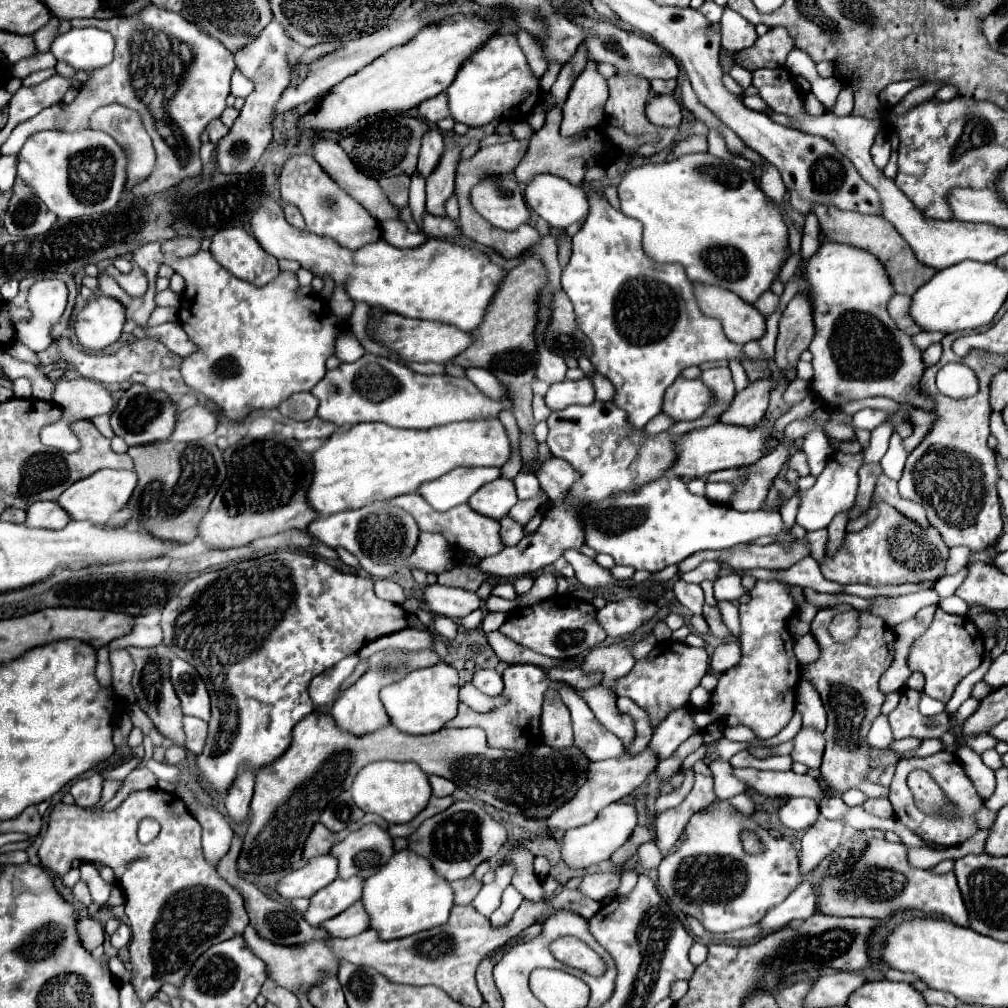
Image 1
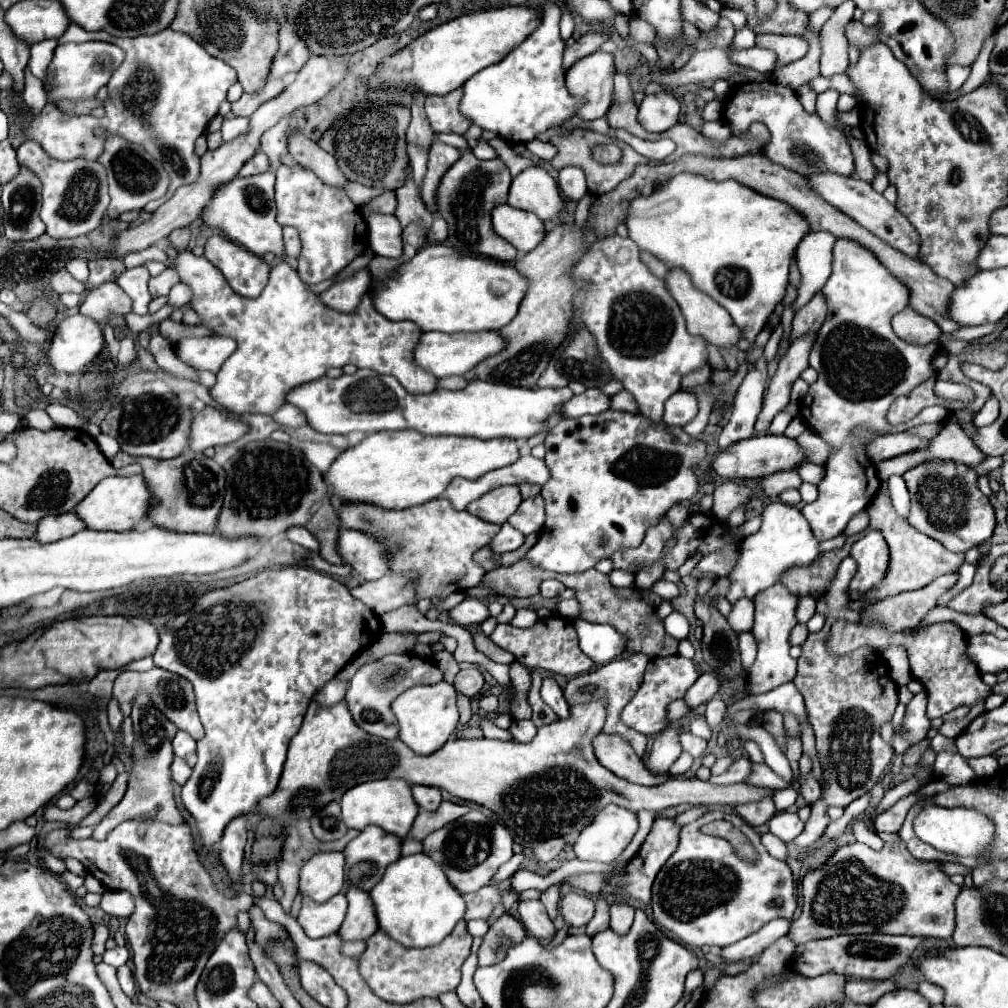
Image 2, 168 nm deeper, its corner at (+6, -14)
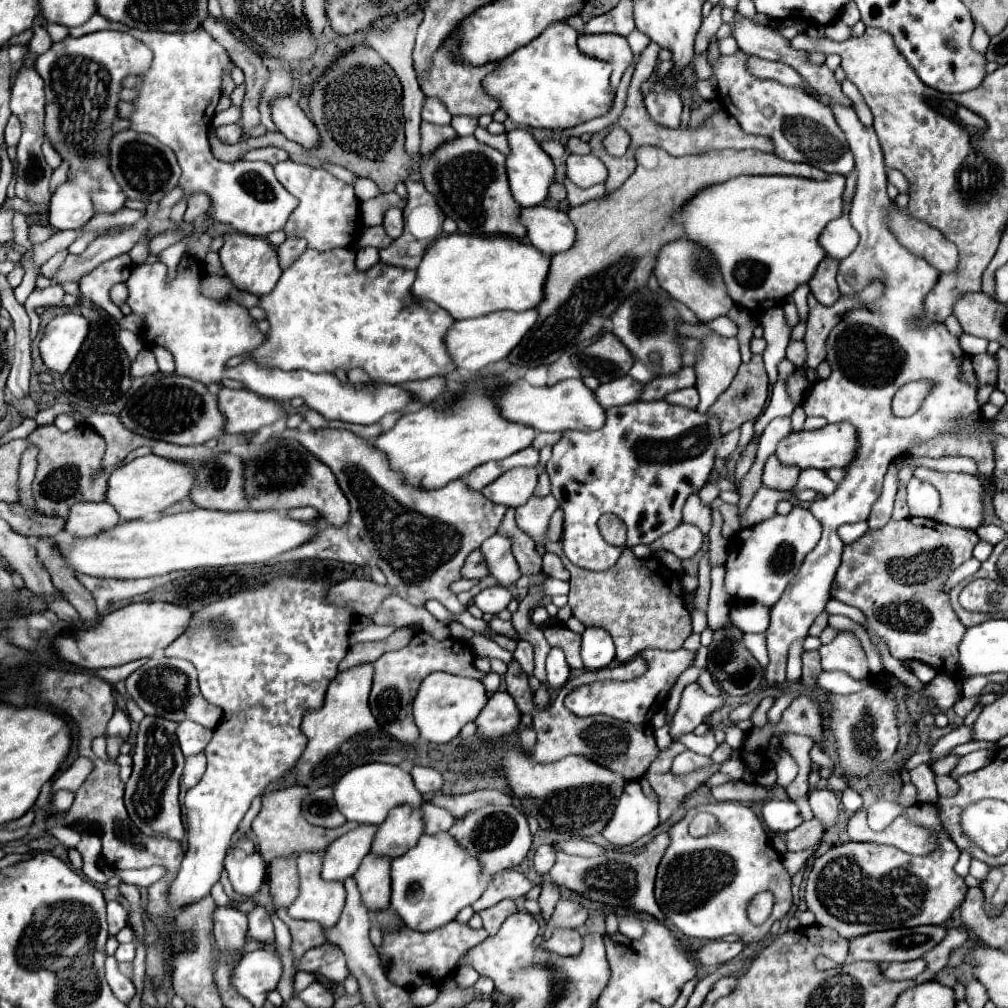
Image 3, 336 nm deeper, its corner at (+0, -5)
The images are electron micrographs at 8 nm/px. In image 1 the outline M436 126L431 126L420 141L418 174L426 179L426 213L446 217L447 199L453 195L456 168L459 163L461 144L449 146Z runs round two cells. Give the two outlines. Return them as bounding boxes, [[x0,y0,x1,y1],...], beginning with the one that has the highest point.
[[418,126,446,179],[426,144,461,217]]

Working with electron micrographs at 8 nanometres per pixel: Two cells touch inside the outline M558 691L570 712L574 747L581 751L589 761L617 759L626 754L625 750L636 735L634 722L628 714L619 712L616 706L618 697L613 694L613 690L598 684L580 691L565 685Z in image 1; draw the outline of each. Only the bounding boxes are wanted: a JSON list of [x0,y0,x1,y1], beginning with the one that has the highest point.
[[580,684,636,749],[558,685,626,761]]

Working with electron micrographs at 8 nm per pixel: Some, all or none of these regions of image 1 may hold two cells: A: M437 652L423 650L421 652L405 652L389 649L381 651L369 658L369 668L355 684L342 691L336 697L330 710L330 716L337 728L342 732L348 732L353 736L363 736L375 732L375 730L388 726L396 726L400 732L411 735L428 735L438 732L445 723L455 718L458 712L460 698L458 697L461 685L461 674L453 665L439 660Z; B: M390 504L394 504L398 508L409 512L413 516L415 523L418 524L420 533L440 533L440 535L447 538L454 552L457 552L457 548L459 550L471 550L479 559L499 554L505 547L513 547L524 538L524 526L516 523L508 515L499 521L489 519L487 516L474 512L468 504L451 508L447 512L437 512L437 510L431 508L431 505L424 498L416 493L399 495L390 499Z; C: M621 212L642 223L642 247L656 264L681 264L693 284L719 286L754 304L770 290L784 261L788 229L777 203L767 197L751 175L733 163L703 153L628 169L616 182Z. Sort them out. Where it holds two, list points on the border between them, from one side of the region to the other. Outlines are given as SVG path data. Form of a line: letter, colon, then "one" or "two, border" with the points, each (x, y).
A: two, border (439, 660), (433, 665), (409, 671), (379, 691), (380, 702), (390, 722)
B: two, border (499, 521), (499, 539), (506, 546)
C: one

